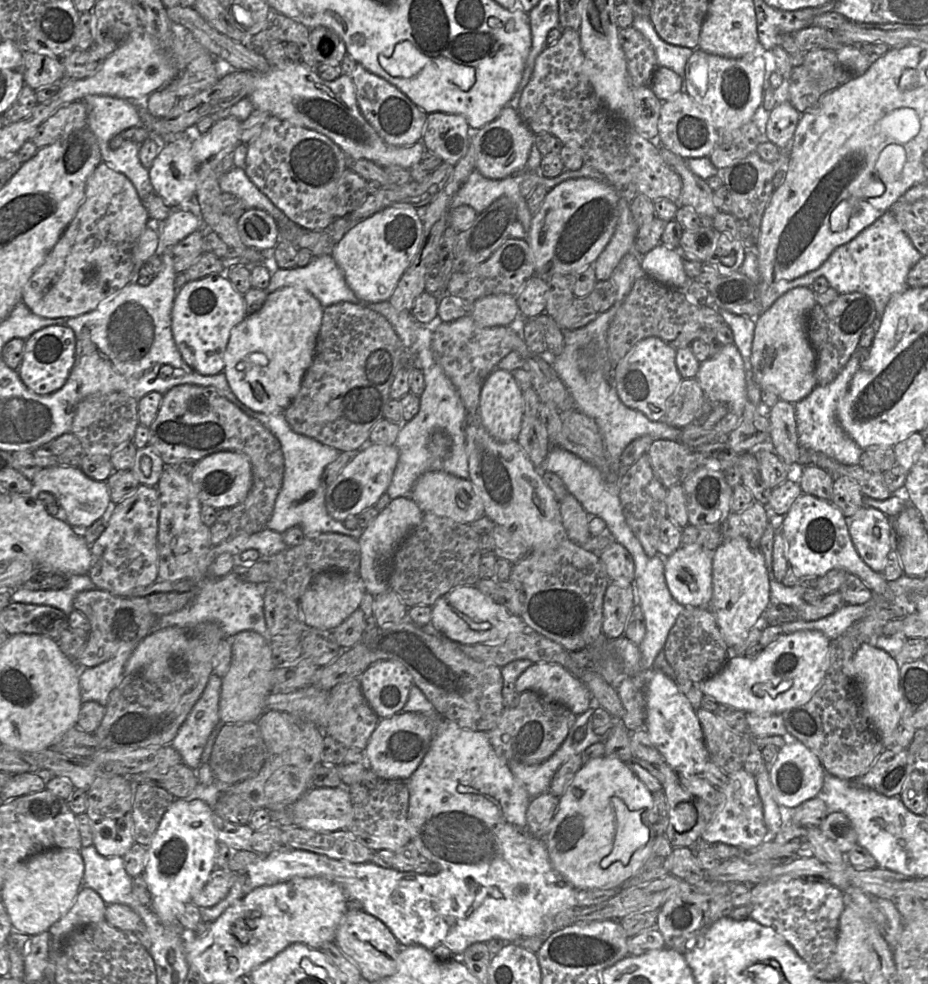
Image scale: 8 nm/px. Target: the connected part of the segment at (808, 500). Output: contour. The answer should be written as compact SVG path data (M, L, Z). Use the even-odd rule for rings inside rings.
M801 494L785 515L780 533L785 541L789 566L797 576L822 577L832 569L841 569L861 579L873 595L888 596L888 582L861 559L849 534L848 518L831 501Z

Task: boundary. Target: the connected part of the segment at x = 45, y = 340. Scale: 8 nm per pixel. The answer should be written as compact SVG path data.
M66 325L47 326L25 340L24 354L17 373L32 392L48 395L64 386L75 362L76 337Z

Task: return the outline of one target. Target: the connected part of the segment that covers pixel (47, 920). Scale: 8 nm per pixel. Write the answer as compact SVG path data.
M72 848L43 850L17 863L1 888L13 929L30 936L48 931L72 907L83 887L83 874L83 858L80 851Z

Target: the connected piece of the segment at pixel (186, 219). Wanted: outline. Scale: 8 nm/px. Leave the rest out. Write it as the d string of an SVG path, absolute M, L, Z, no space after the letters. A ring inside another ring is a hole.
M172 209L170 215L158 223L159 245L156 254L160 257L191 233L204 228L201 217L188 211Z

